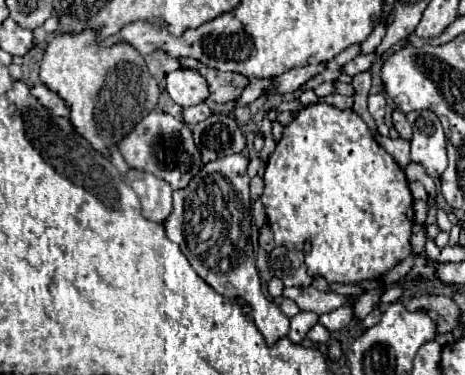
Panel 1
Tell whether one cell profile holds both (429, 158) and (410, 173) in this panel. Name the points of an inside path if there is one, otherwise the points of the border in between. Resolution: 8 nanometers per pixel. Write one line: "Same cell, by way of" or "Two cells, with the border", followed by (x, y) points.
Two cells, with the border (411, 161), (413, 163), (421, 164), (422, 166), (424, 166), (425, 173), (434, 180)

